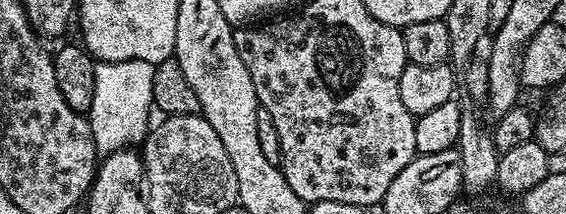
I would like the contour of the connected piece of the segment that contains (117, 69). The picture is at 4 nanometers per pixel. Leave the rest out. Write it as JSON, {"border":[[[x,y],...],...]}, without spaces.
{"border":[[[123,60],[117,64],[100,62],[94,78],[94,102],[86,119],[92,125],[92,137],[100,154],[123,152],[143,141],[150,131],[148,115],[154,112],[152,83],[154,65],[145,60]]]}

